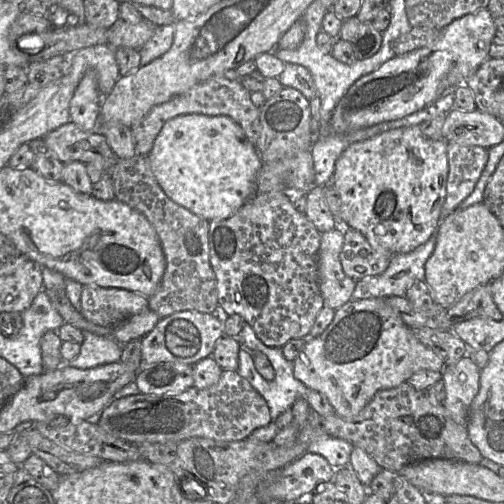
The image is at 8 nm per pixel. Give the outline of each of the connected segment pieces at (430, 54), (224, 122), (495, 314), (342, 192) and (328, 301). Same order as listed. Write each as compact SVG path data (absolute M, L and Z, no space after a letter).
M487 7L452 21L442 30L438 40L431 46L395 56L377 70L359 78L341 98L333 111L331 117L333 130L337 133L346 133L381 122L401 119L427 107L442 96L442 79L449 72L457 71L464 80L467 80L484 61L490 59L489 48L496 33L495 18Z
M197 113L168 120L147 156L165 194L208 221L230 217L256 195L256 178L263 164L256 146L232 118Z
M490 283L477 286L467 292L458 302L447 309L447 315L451 325L475 317L489 317L494 320L502 318L493 300Z
M419 125L392 129L367 140L350 144L337 160L333 175L335 187L338 190L341 200L340 218L344 220L349 227L360 231L374 248L383 248L392 254L408 253L422 245L436 233L442 220L442 206L446 198L449 171L447 150L448 143L445 140L428 139L422 134Z
M336 227L321 234L318 252L319 286L324 306L335 310L353 299L357 282L343 271L340 261L343 243L344 234Z

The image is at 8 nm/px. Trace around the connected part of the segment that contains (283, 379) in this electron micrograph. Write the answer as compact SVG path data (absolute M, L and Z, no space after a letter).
M245 347L239 351L239 365L236 372L247 379L253 388L265 399L270 409L272 421L279 415L292 408L293 404L300 398L306 399L308 387L297 380L293 374L293 362L283 356L281 348L271 347L278 355L268 357L274 371L273 381L265 380L257 371L253 354Z

